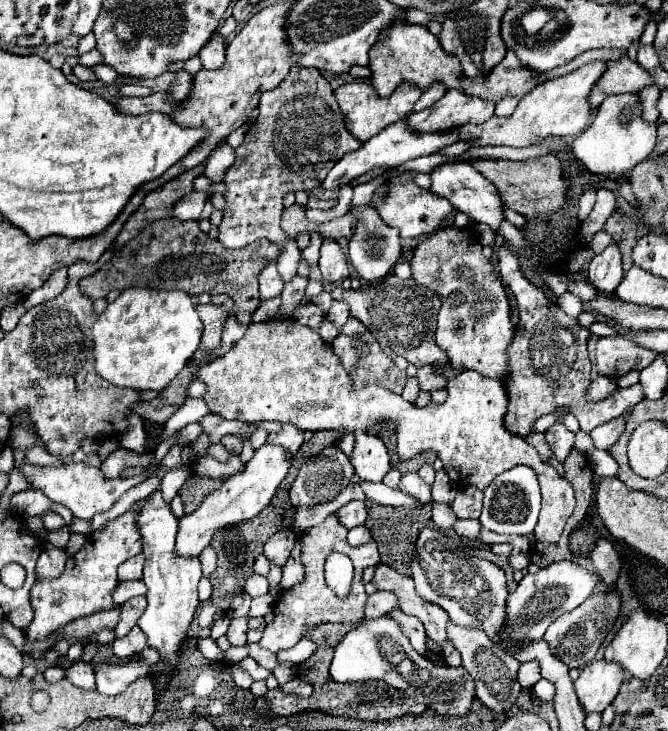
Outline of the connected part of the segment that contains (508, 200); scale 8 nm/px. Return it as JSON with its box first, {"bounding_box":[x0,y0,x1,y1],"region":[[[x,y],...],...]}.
{"bounding_box":[471,154,567,218],"region":[[[545,154],[533,160],[513,162],[513,160],[497,160],[497,158],[479,158],[473,160],[471,166],[481,172],[493,186],[497,188],[497,194],[503,200],[503,208],[511,208],[527,218],[553,212],[565,204],[565,192],[567,184],[561,180],[561,164],[555,154]]]}

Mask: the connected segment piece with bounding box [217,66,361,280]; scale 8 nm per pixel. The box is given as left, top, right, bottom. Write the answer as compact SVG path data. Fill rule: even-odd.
M293 66L287 74L287 78L273 90L261 94L261 112L259 118L251 124L251 128L245 134L245 140L239 148L235 148L235 162L225 172L223 184L227 188L225 196L225 208L223 208L223 222L219 226L219 242L225 248L243 248L251 244L257 238L267 238L273 244L281 248L281 258L277 258L277 270L283 280L291 280L297 274L297 262L299 262L299 250L295 242L279 228L279 218L283 210L283 196L287 192L297 190L313 190L317 188L327 172L335 166L337 160L341 160L343 154L353 152L361 146L361 142L349 134L349 130L343 124L341 112L337 108L337 100L333 96L333 90L329 82L321 76L317 68L301 68Z

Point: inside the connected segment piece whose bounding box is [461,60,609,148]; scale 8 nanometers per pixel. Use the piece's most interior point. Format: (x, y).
(560, 107)

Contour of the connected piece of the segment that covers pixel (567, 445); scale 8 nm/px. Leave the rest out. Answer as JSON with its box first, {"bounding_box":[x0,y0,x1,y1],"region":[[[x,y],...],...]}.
{"bounding_box":[545,420,575,462],"region":[[[557,420],[557,422],[545,432],[545,436],[547,436],[547,444],[549,444],[549,448],[553,450],[555,458],[557,458],[559,462],[563,462],[563,460],[567,458],[569,450],[573,448],[575,434],[569,432],[561,420]]]}

